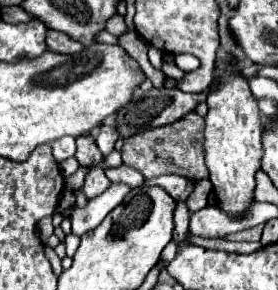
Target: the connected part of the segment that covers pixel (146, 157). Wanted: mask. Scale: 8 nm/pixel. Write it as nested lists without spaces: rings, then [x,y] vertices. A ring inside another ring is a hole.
[[[188,112],[184,118],[176,120],[174,124],[152,128],[124,140],[122,148],[124,164],[136,168],[146,178],[158,176],[156,172],[162,172],[162,174],[180,174],[198,182],[210,176],[202,158],[202,134],[204,134],[204,118],[198,116],[196,112]]]

